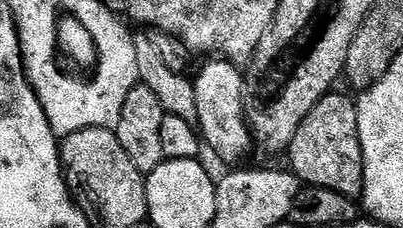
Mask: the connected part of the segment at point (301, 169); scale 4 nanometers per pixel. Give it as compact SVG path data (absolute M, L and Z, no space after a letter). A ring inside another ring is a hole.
M325 95L304 117L296 137L292 137L288 148L289 170L303 184L332 189L341 195L361 196L364 185L364 157L358 132L358 104L346 95Z

